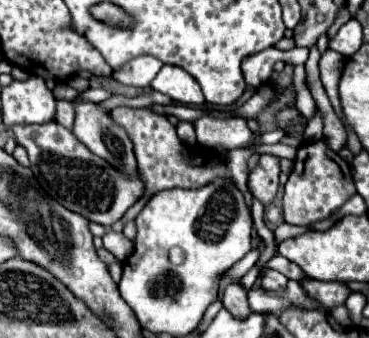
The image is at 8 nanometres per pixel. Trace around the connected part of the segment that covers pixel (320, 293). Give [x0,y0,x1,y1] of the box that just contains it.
[302,278,350,310]

